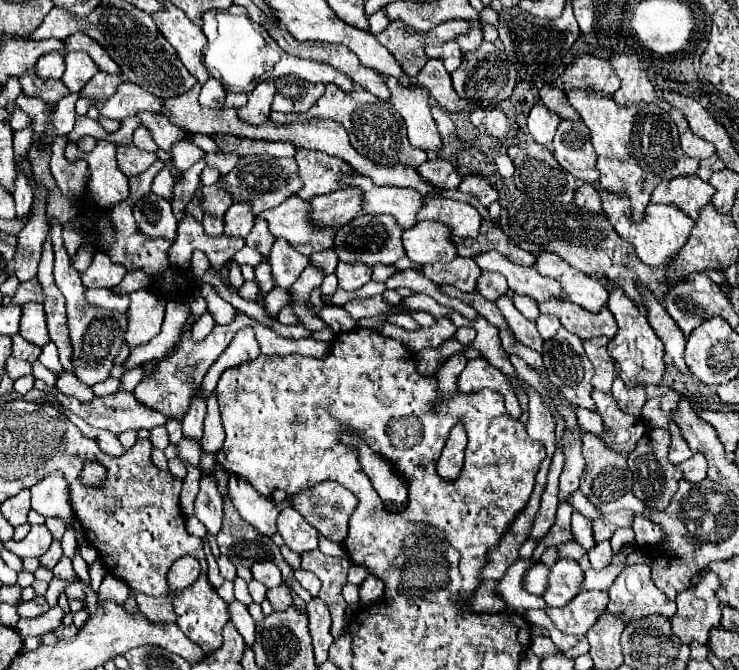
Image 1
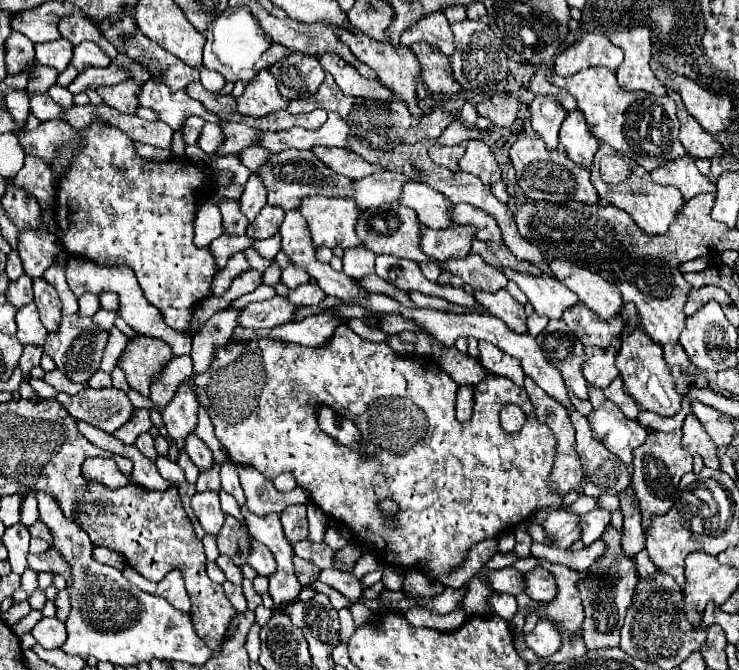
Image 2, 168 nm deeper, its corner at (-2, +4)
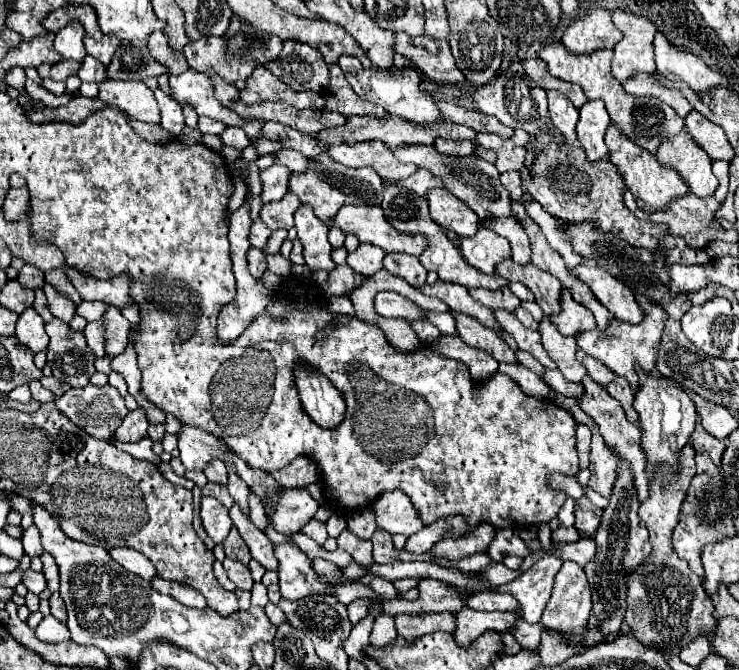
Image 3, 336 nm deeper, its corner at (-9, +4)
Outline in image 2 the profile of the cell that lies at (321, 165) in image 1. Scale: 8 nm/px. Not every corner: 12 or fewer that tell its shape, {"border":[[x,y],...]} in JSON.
{"border":[[338,147],[312,149],[330,169],[352,179],[382,171],[358,153]]}

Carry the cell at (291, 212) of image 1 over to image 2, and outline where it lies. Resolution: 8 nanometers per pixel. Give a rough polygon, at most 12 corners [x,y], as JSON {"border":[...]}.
{"border":[[306,197],[306,217],[316,247],[362,245],[354,199]]}

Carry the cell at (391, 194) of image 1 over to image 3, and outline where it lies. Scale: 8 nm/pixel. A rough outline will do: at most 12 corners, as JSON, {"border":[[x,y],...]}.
{"border":[[447,189],[427,193],[441,229],[471,237],[479,217]]}

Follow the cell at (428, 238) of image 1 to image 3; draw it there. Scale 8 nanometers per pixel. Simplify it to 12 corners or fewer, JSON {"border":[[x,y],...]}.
{"border":[[485,227],[461,237],[463,257],[483,273],[495,273],[511,257],[509,241]]}

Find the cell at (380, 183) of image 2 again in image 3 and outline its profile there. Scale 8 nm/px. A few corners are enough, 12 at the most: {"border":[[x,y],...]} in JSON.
{"border":[[427,169],[403,181],[383,181],[385,185],[403,185],[417,195],[425,195],[441,181]]}

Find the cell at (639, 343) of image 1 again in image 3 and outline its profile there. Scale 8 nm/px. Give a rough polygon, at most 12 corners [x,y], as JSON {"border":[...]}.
{"border":[[637,369],[633,407],[647,471],[677,469],[695,405],[675,381]]}

